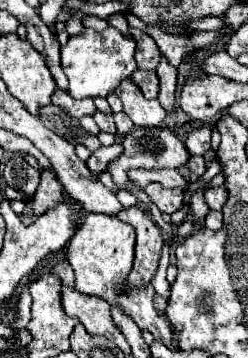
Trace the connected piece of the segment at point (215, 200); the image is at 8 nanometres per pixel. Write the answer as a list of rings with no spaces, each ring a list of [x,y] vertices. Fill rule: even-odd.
[[[211,187],[205,191],[205,203],[209,205],[209,209],[221,209],[223,203],[227,199],[227,189],[221,187]]]

